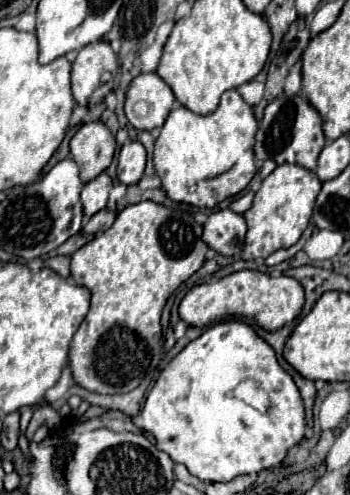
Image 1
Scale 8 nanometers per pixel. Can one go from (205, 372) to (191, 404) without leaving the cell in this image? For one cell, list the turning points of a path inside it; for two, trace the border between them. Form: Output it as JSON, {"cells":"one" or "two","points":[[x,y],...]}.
{"cells":"one","points":[[198,388]]}

